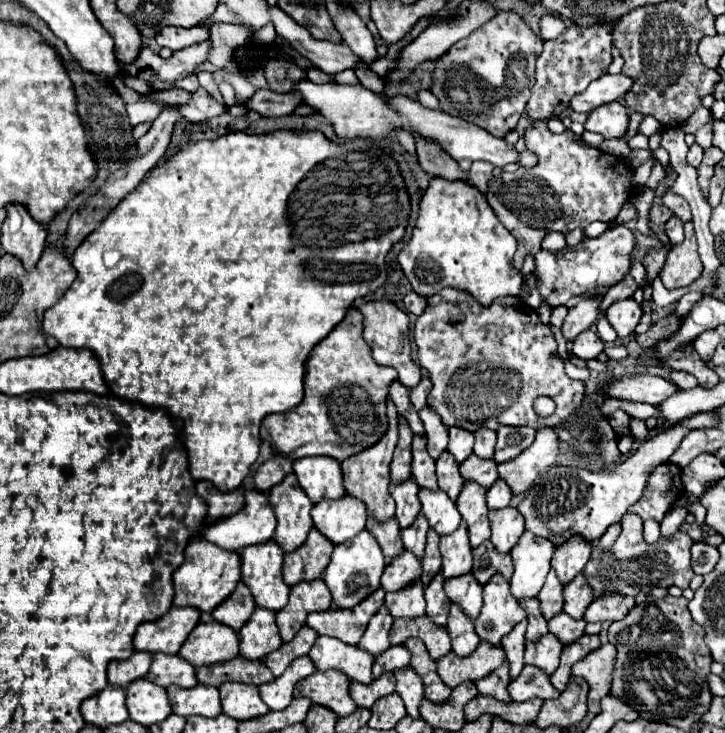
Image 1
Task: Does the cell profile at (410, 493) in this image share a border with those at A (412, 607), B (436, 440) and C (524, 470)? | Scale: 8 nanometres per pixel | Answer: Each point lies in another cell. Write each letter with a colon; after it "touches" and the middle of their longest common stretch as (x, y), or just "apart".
A: apart
B: apart
C: apart

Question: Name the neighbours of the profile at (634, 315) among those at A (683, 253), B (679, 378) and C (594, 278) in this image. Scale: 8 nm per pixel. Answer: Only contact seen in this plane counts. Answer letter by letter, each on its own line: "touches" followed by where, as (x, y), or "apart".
A: apart
B: apart
C: apart

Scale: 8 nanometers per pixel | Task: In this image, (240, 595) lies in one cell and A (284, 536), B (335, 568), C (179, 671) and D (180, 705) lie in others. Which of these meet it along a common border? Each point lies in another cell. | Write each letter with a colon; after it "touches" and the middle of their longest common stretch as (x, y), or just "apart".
A: apart
B: apart
C: apart
D: apart

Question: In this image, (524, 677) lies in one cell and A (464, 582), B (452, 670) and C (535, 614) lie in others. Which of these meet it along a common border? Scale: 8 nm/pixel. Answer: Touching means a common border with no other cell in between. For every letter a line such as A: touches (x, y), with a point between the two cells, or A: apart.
A: apart
B: apart
C: apart

